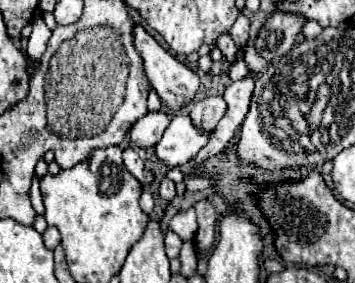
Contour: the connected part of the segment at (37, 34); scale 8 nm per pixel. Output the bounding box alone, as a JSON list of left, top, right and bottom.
[26,17,50,61]

